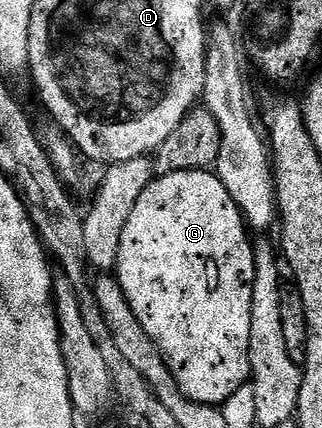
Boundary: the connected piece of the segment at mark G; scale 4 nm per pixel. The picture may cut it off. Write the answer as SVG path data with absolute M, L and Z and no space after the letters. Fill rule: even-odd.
M212 170L171 172L169 175L157 175L143 189L139 201L135 201L135 209L131 209L131 217L127 217L127 229L123 229L123 241L119 241L119 257L115 268L115 278L123 289L131 309L135 309L135 317L139 317L139 325L147 329L151 341L161 350L161 358L169 366L179 389L191 401L210 405L223 405L235 389L246 386L251 379L251 361L249 346L251 345L251 301L253 300L253 282L255 281L255 261L253 260L252 242L245 243L247 224L240 209L235 205L231 193L223 185L223 181Z

